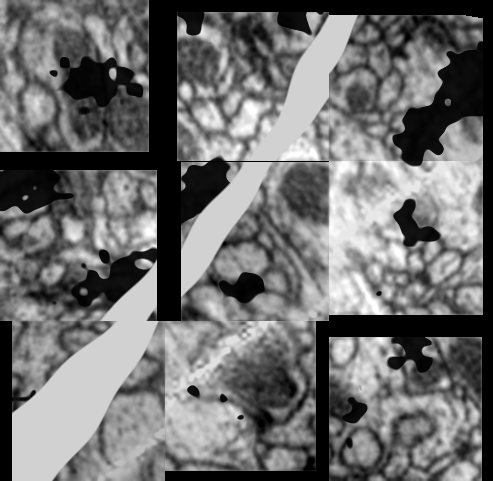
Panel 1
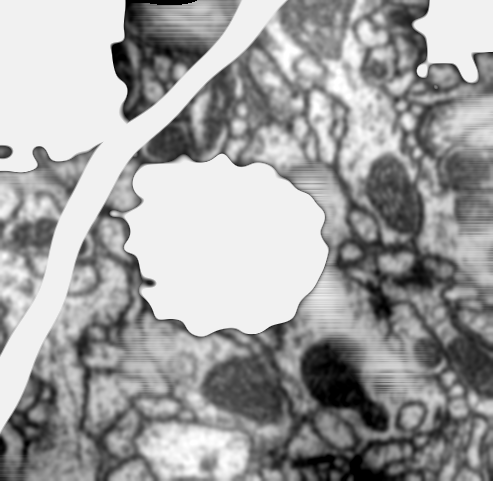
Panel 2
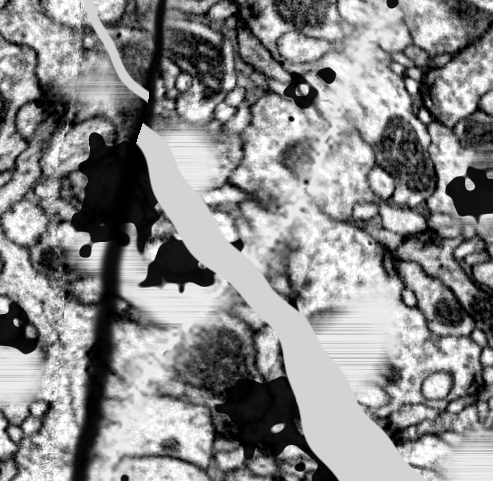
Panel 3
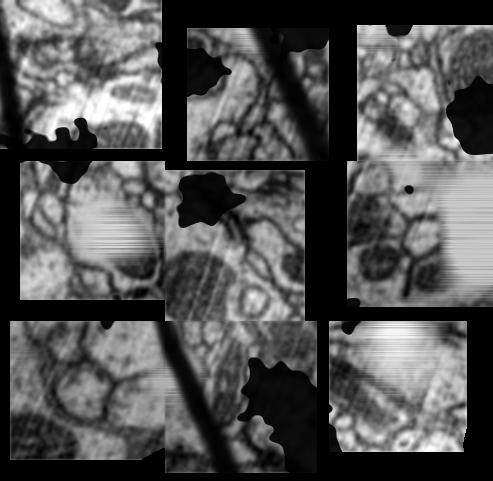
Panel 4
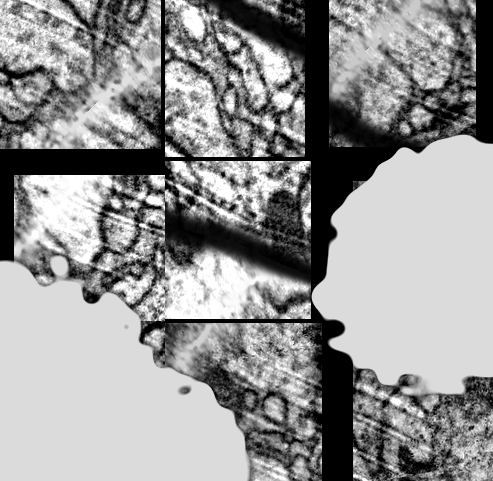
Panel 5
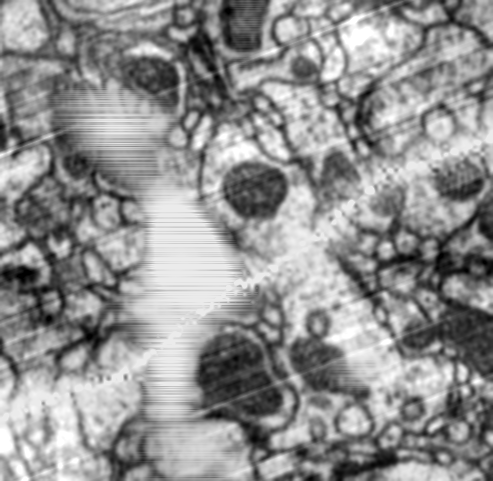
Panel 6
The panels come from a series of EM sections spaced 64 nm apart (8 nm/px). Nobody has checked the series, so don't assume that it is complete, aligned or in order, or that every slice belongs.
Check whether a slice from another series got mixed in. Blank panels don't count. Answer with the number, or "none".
5

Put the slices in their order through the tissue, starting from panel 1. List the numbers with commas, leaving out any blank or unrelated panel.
1, 6, 3, 2, 4

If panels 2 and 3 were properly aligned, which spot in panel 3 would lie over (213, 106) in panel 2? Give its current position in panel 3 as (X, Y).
(200, 98)

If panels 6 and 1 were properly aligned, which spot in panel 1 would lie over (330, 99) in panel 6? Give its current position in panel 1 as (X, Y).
(380, 128)

